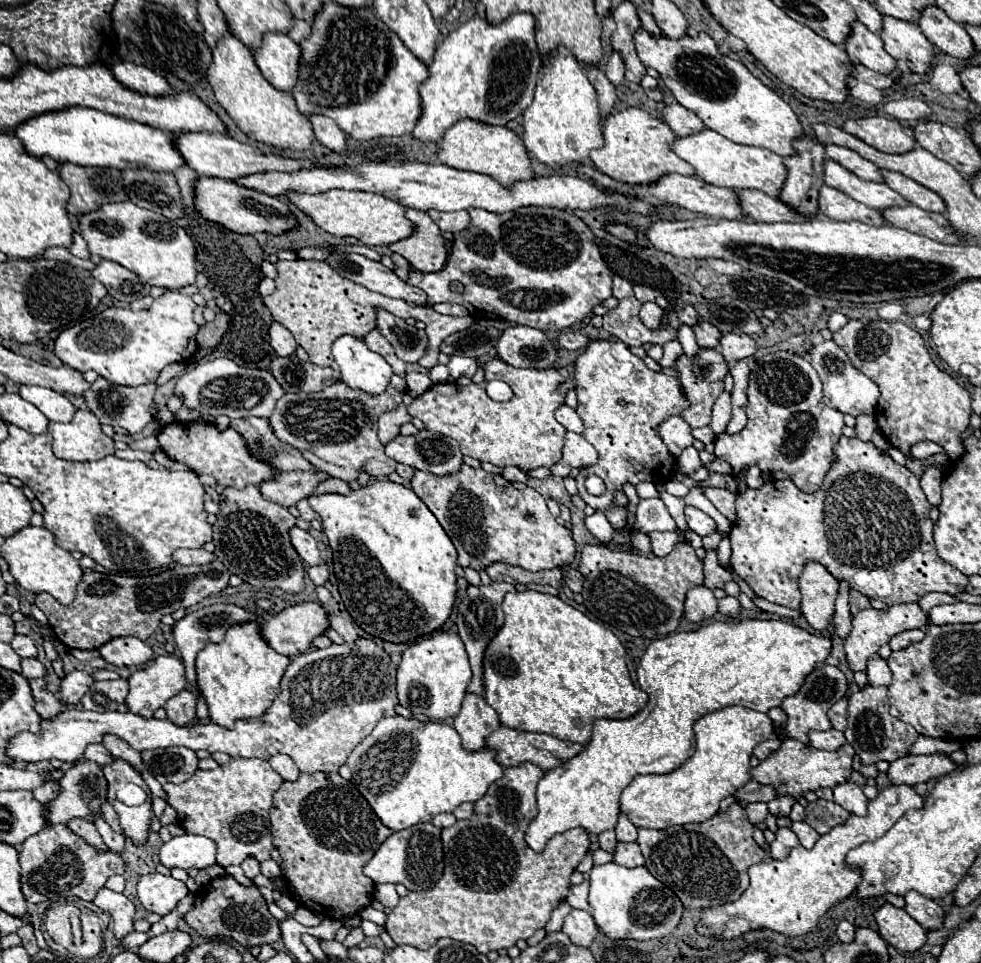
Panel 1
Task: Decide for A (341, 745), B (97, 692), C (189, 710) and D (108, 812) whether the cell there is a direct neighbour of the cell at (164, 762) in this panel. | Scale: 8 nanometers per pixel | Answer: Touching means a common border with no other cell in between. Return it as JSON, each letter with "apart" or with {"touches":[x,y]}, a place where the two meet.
{"A":{"touches":[169,747]},"B":"apart","C":"apart","D":"apart"}

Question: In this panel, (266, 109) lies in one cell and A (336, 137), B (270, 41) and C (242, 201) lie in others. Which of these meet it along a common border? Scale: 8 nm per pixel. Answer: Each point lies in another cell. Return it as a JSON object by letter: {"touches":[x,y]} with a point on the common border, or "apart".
{"A":{"touches":[312,129]},"B":{"touches":[264,77]},"C":"apart"}

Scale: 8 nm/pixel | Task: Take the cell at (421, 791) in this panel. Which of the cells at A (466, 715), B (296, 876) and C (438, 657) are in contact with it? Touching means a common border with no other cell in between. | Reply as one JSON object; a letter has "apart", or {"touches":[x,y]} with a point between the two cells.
{"A":{"touches":[461,742]},"B":{"touches":[370,806]},"C":{"touches":[438,721]}}

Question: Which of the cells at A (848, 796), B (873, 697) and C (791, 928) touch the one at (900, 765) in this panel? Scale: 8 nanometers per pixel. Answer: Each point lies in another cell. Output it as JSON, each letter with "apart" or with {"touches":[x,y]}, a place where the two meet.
{"A":"apart","B":{"touches":[899,758]},"C":{"touches":[901,784]}}

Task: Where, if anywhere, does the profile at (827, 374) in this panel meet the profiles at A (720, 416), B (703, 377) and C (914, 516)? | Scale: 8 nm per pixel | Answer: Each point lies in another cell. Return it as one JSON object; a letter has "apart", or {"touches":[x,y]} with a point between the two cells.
{"A":"apart","B":"apart","C":"apart"}

